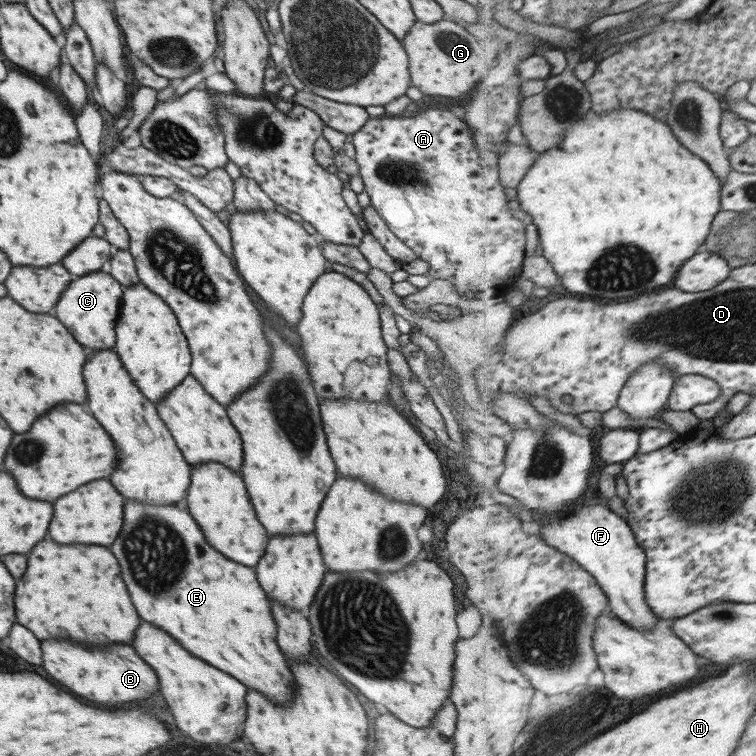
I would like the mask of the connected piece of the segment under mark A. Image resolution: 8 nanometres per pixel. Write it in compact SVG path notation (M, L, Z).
M458 108L455 112L425 110L425 112L421 112L417 116L411 116L411 118L394 118L386 115L371 118L349 138L354 146L354 161L358 166L358 175L363 181L364 191L368 194L370 205L373 206L381 220L385 222L387 228L405 246L409 247L417 258L429 264L429 269L425 274L429 280L433 278L447 280L447 282L451 282L453 290L457 290L457 294L469 299L505 298L507 293L515 288L514 284L522 276L524 260L526 259L527 234L525 234L525 225L527 219L508 198L508 190L503 188L502 180L499 180L499 156L497 156L497 151L491 152L491 147L488 149L480 148L473 142L469 127L465 126L465 122L459 118Z

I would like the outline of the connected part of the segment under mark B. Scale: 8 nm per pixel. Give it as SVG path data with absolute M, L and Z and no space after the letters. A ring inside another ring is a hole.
M41 642L41 656L45 660L45 672L77 698L93 702L97 706L119 708L149 698L157 688L157 675L147 666L131 646L109 646L109 650L91 650L73 646L71 642Z

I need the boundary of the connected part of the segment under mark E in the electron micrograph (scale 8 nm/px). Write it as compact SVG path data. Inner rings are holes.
M127 502L123 506L121 534L115 538L109 550L121 566L121 578L143 622L149 622L155 628L167 632L191 656L229 674L246 689L261 692L275 706L281 706L281 709L288 708L295 692L295 683L286 658L278 644L275 644L275 621L271 617L269 600L261 590L253 568L237 564L205 544L197 522L191 518L187 508L179 508L177 505L141 506ZM161 580L165 580L173 590L161 590Z

